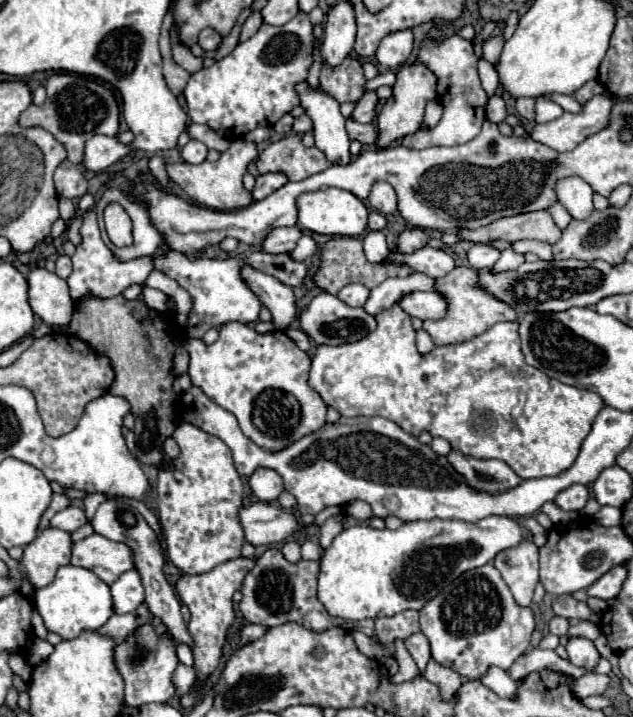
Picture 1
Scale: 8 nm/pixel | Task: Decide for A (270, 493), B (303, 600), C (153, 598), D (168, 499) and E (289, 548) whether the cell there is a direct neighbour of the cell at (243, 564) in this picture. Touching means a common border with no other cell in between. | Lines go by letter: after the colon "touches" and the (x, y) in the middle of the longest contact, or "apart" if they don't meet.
A: apart
B: touches (245, 574)
C: touches (191, 635)
D: touches (213, 568)
E: apart

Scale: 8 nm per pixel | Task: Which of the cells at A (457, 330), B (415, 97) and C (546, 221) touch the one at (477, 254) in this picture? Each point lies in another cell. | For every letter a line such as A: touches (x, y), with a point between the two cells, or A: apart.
A: touches (471, 266)
B: apart
C: touches (482, 242)

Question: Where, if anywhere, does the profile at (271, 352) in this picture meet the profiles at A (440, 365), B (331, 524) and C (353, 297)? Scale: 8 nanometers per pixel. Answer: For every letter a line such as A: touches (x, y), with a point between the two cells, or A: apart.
A: touches (311, 386)
B: apart
C: apart

